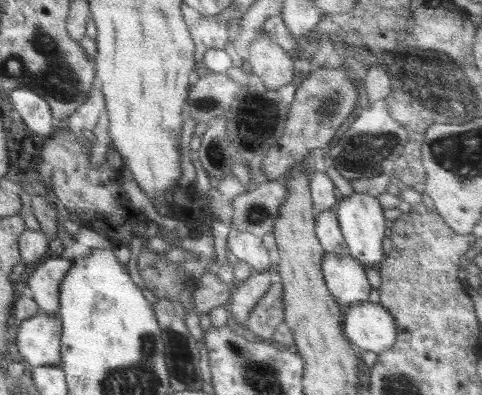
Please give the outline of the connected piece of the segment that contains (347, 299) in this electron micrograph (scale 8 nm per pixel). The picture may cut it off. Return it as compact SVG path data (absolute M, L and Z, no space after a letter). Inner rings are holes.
M325 252L321 266L326 287L341 307L368 301L370 282L363 265L352 255Z

